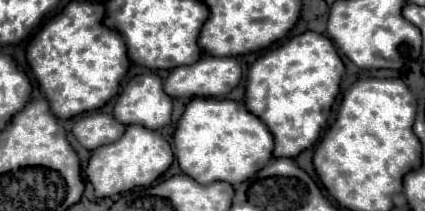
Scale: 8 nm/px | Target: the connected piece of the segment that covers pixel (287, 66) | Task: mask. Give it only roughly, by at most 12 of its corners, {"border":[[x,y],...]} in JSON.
{"border":[[306,31],[248,69],[246,107],[274,157],[316,144],[344,63]]}

